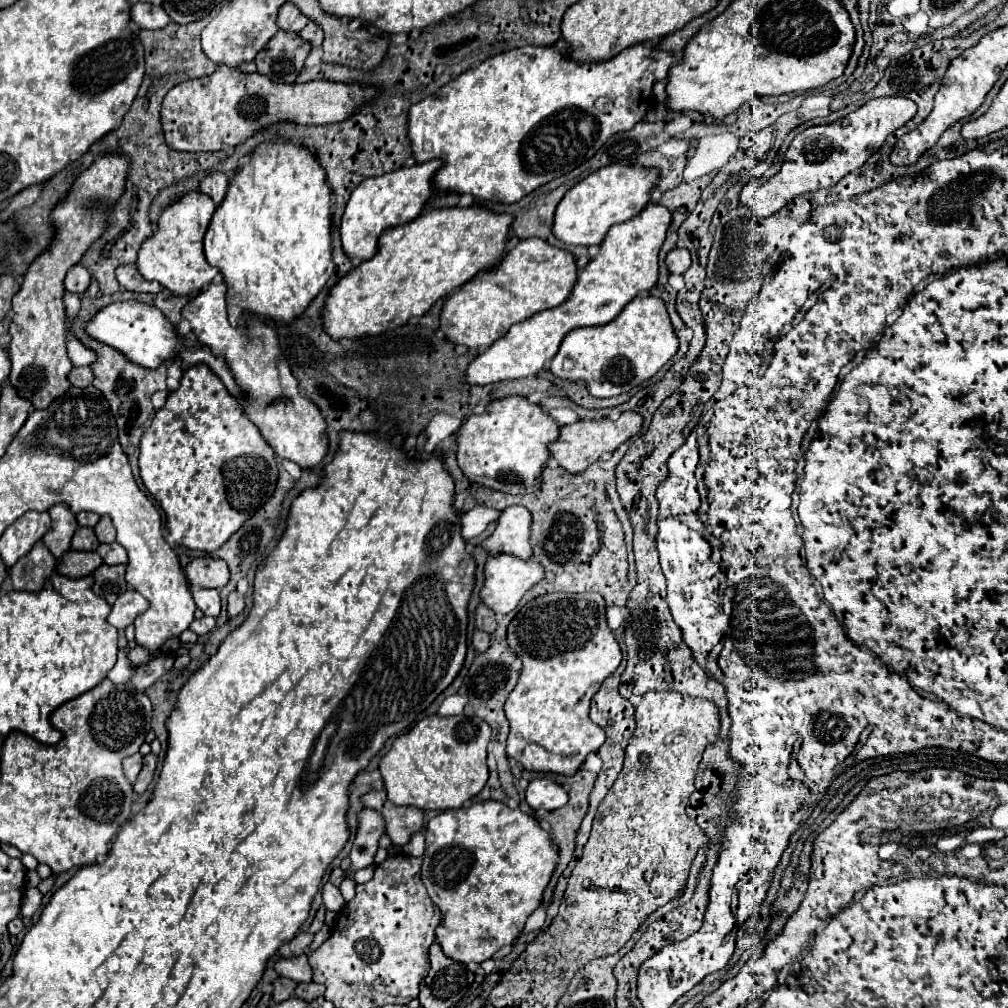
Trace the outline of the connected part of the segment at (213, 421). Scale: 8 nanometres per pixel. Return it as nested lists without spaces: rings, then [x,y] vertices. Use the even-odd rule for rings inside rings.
[[[194,364],[194,366],[190,366],[190,368],[184,370],[180,386],[168,394],[166,404],[154,414],[154,420],[152,420],[150,428],[142,434],[142,440],[140,440],[140,476],[142,476],[144,486],[148,488],[148,492],[154,496],[154,500],[160,502],[162,510],[166,512],[166,528],[168,528],[172,540],[176,544],[182,544],[182,546],[192,548],[192,550],[214,552],[272,496],[272,492],[276,488],[276,480],[278,480],[278,466],[276,466],[276,460],[274,460],[272,446],[264,440],[264,436],[260,434],[260,430],[252,422],[248,422],[248,418],[244,418],[244,414],[240,410],[240,404],[236,402],[236,398],[232,398],[232,394],[226,390],[226,386],[222,384],[222,380],[206,364]],[[222,472],[228,472],[228,488],[224,484]]]

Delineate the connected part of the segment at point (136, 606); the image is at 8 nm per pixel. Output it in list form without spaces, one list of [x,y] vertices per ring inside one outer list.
[[[128,590],[124,592],[112,606],[112,612],[108,616],[108,622],[116,626],[118,630],[124,630],[126,626],[134,624],[134,620],[148,610],[148,600],[144,600],[138,592]]]

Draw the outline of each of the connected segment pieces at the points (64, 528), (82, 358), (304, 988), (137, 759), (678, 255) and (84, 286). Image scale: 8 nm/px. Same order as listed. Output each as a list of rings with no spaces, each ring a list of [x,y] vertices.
[[[54,504],[48,510],[48,514],[52,518],[52,528],[44,534],[42,542],[48,546],[48,550],[56,558],[62,558],[62,554],[70,548],[70,538],[74,530],[78,528],[78,522],[76,522],[74,512],[66,504]]]
[[[72,330],[68,332],[68,356],[72,360],[74,366],[90,366],[96,360],[96,354],[92,348],[84,346],[74,334]]]
[[[306,982],[306,984],[298,984],[296,988],[296,996],[300,996],[306,1002],[312,1002],[320,996],[324,996],[324,986],[316,984],[316,982]]]
[[[132,754],[124,760],[124,774],[126,774],[130,784],[136,782],[136,776],[138,776],[140,768],[142,768],[142,756],[140,754]]]
[[[676,248],[666,256],[666,266],[672,274],[684,274],[690,268],[690,254],[686,248]]]
[[[78,264],[66,274],[66,290],[80,296],[80,294],[84,294],[88,290],[90,280],[92,280],[92,276],[88,274],[88,270],[82,270],[82,266]]]

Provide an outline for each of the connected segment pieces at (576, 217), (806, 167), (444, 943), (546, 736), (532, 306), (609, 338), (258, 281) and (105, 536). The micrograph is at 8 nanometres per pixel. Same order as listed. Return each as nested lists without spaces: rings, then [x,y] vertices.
[[[610,164],[582,182],[578,182],[574,188],[570,188],[562,202],[556,208],[554,216],[554,234],[566,244],[582,244],[592,246],[600,244],[608,232],[610,226],[628,222],[636,214],[644,210],[644,206],[650,200],[652,188],[656,188],[660,182],[660,170],[656,168],[636,168],[636,166],[624,166],[624,164]]]
[[[874,98],[838,122],[806,128],[792,140],[786,152],[786,160],[776,176],[758,186],[754,192],[748,186],[744,188],[742,204],[746,204],[758,218],[768,218],[806,192],[834,186],[846,174],[858,170],[874,152],[880,150],[890,134],[894,134],[914,116],[916,104],[908,98]]]
[[[474,802],[468,808],[446,810],[434,816],[426,826],[426,852],[422,864],[422,882],[428,896],[442,912],[442,924],[436,928],[436,940],[444,954],[456,962],[484,962],[500,948],[512,944],[528,916],[542,904],[544,890],[560,862],[560,852],[550,834],[540,828],[538,820],[520,808],[512,810],[504,802]]]
[[[544,594],[530,600],[508,626],[508,646],[522,658],[524,666],[516,688],[506,700],[506,718],[510,722],[506,752],[526,770],[554,772],[572,776],[580,770],[586,756],[596,752],[606,736],[604,730],[590,720],[590,706],[580,706],[582,698],[620,666],[620,646],[606,622],[606,602],[600,594]]]
[[[538,238],[520,240],[520,244],[508,250],[504,260],[492,272],[478,274],[470,284],[464,284],[446,298],[440,316],[440,330],[444,330],[448,340],[464,344],[470,350],[492,346],[512,324],[524,322],[536,312],[564,304],[570,298],[576,280],[578,266],[570,252]]]
[[[636,296],[610,324],[566,334],[550,372],[562,380],[582,382],[594,398],[610,398],[650,380],[676,352],[678,338],[666,302],[656,296]]]
[[[286,140],[260,144],[252,152],[250,164],[240,168],[228,186],[228,194],[216,208],[204,236],[204,254],[210,266],[218,266],[228,284],[228,316],[234,328],[244,328],[244,314],[254,314],[274,322],[296,320],[318,292],[326,286],[334,264],[330,246],[330,190],[326,174],[316,156]]]
[[[102,516],[102,518],[100,518],[100,522],[96,524],[94,532],[96,532],[96,536],[98,536],[98,540],[100,540],[100,542],[110,544],[110,542],[114,542],[114,540],[116,540],[116,528],[114,528],[114,524],[112,524],[112,518],[110,518],[110,516]]]

